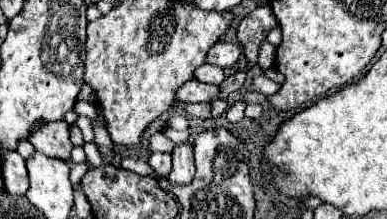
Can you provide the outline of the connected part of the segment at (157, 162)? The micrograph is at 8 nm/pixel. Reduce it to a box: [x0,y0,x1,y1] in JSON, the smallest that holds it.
[148,151,172,175]

